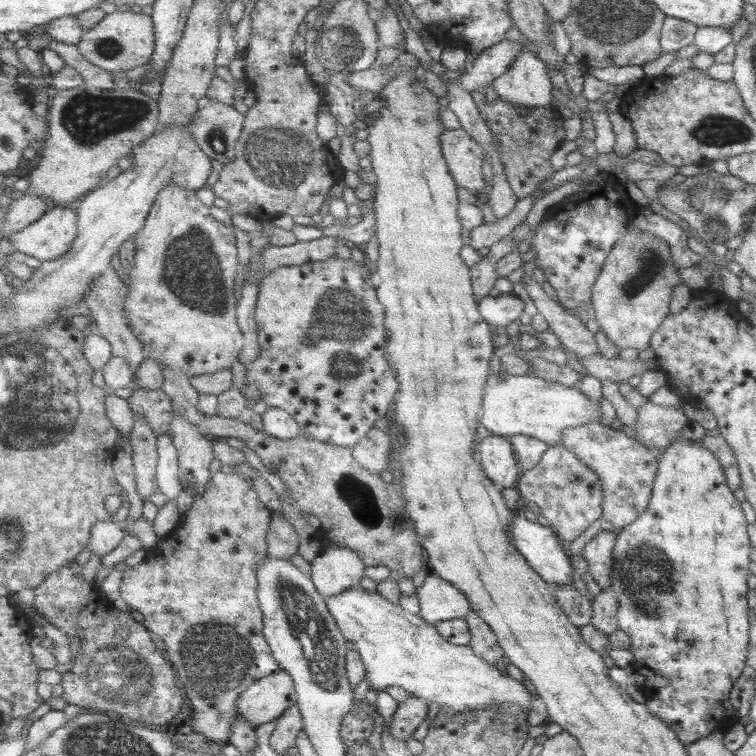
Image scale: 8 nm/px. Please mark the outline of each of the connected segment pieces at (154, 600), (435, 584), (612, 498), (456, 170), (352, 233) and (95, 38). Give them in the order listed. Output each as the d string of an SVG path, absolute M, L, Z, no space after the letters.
M240 473L217 474L209 489L197 494L191 503L190 513L153 548L143 564L123 570L121 592L144 625L164 641L194 710L192 729L217 746L231 740L240 696L257 680L281 669L264 635L264 612L258 596L257 567L269 555L266 534L273 516L271 509L261 502L254 479Z
M429 573L424 584L417 589L420 606L419 616L429 624L453 619L466 619L472 611L467 595L452 582Z
M596 421L566 428L559 444L573 451L582 463L596 472L603 496L601 521L622 529L646 509L658 460L641 443L627 437L621 430L610 429Z
M462 126L446 129L441 142L456 182L470 193L483 190L486 186L484 148Z
M374 198L369 199L369 201L373 202L372 208L365 207L365 203L363 203L365 200L357 201L362 210L359 223L351 225L349 228L343 228L343 225L339 222L327 225L322 228L324 237L335 237L342 241L349 241L362 248L367 245L367 242L371 242L373 236L377 238L377 217L374 209Z
M115 10L107 13L96 27L86 30L78 48L79 52L93 64L116 74L137 66L148 66L156 44L157 35L152 16L142 14L138 10Z

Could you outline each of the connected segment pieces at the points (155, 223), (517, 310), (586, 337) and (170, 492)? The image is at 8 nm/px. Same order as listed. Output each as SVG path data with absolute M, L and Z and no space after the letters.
M168 184L160 192L146 225L133 238L136 244L135 270L128 273L129 296L125 309L129 325L143 343L148 357L185 375L215 375L227 370L242 355L246 342L237 320L237 276L239 254L233 228L212 215L211 207L197 197L197 191Z
M515 292L500 293L495 296L487 296L478 304L481 315L493 326L509 326L521 318L525 310L525 302Z
M530 276L527 284L523 282L524 284L525 292L535 305L537 313L545 319L549 327L548 331L555 334L561 345L579 359L586 359L597 354L598 346L594 341L594 334L591 333L592 327L589 324L566 313L553 302L533 279L533 276Z
M169 432L158 435L158 483L159 490L169 500L175 501L186 490L186 485L179 481L182 473L178 448L175 446L173 435Z

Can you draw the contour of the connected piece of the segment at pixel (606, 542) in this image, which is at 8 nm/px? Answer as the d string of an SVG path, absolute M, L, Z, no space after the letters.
M598 531L582 548L581 555L587 563L588 573L599 585L607 589L612 575L612 550L616 534L611 531Z

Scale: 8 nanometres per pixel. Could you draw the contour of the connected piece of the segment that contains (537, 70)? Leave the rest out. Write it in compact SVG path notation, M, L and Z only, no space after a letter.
M521 50L509 70L492 82L492 88L503 100L529 111L549 105L551 84L543 62L529 54L529 50Z

